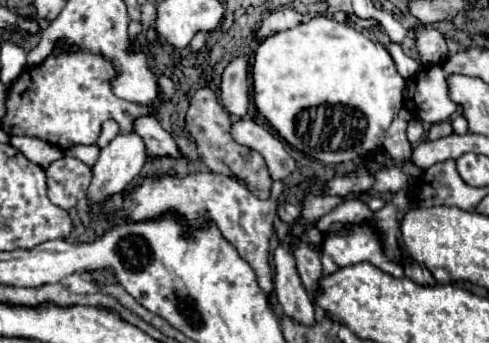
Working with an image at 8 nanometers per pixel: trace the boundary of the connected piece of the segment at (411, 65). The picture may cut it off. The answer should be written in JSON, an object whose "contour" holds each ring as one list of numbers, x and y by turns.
{"contour":[[390,43,390,45,388,45,388,51,390,51,390,55,394,57,396,69,398,69,398,73,400,73,404,79,410,79,410,77,416,75,416,71,418,71,418,61,406,57,404,51,402,51,402,47,400,47,398,43]]}

